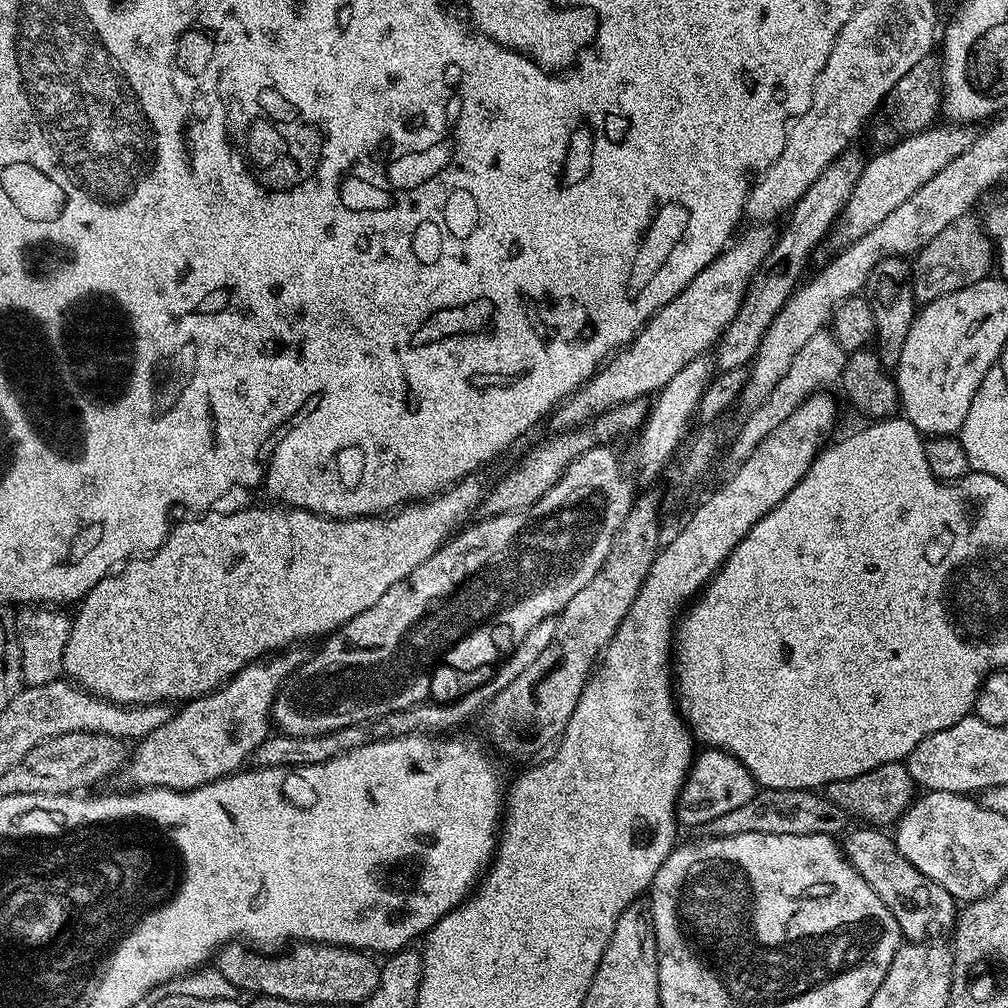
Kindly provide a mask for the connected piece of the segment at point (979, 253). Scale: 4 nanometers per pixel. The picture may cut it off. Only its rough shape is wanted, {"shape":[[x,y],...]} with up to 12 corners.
{"shape":[[969,214],[915,253],[917,305],[985,279],[994,244]]}

